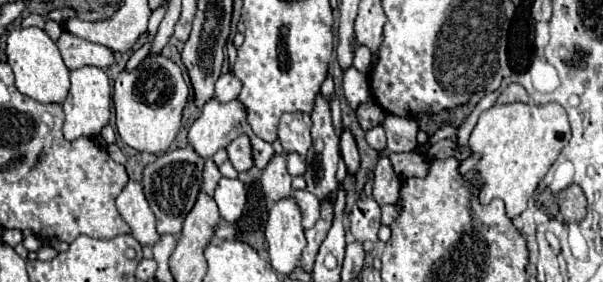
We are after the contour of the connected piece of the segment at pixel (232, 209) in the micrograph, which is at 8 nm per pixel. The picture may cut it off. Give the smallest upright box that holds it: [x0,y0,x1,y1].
[214,177,246,223]

